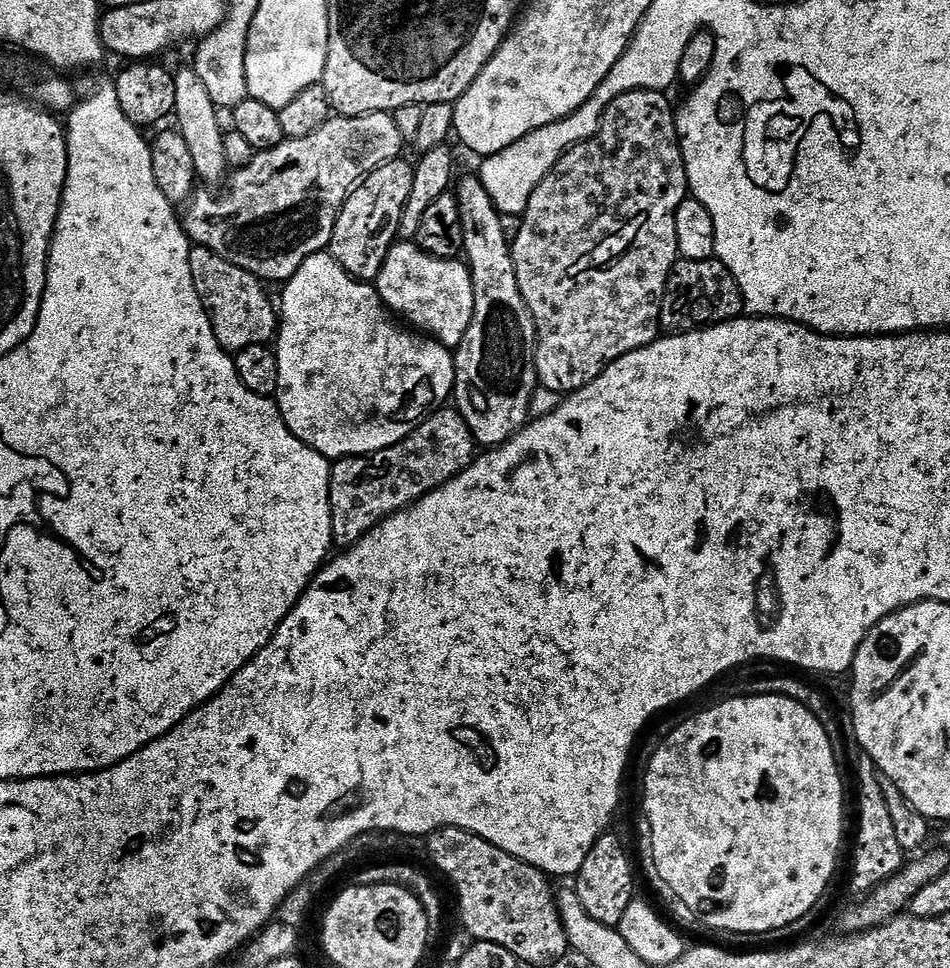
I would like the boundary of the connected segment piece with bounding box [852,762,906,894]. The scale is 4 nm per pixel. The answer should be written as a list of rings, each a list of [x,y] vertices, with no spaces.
[[[864,762],[860,768],[860,821],[856,824],[856,857],[852,860],[852,888],[860,892],[856,894],[871,892],[906,863],[906,853],[898,846],[898,838],[894,838],[896,827],[890,818],[888,800],[880,793],[879,783],[881,781],[873,765]]]

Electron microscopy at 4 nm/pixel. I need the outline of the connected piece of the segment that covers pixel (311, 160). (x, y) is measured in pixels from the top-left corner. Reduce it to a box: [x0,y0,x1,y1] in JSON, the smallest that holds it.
[182,112,406,282]

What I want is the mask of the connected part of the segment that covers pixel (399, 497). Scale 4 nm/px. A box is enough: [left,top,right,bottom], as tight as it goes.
[330,410,474,550]

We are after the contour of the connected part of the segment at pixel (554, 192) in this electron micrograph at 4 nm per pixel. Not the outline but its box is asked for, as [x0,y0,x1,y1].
[511,92,689,394]

